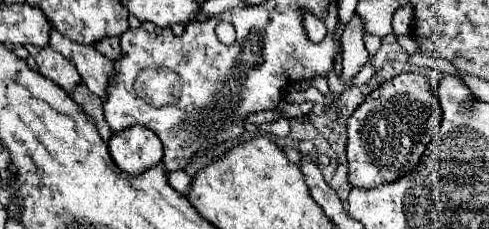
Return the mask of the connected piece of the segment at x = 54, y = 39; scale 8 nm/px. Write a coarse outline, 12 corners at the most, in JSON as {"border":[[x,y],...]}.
{"border":[[51,32],[49,46],[79,70],[101,100],[115,76],[113,62],[95,46],[75,44]]}

